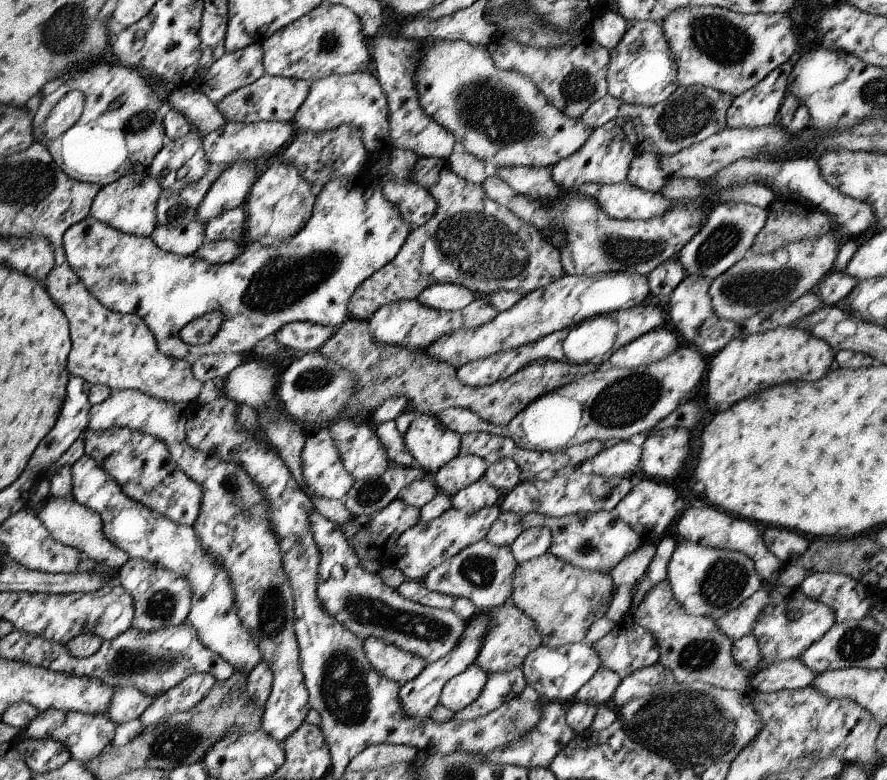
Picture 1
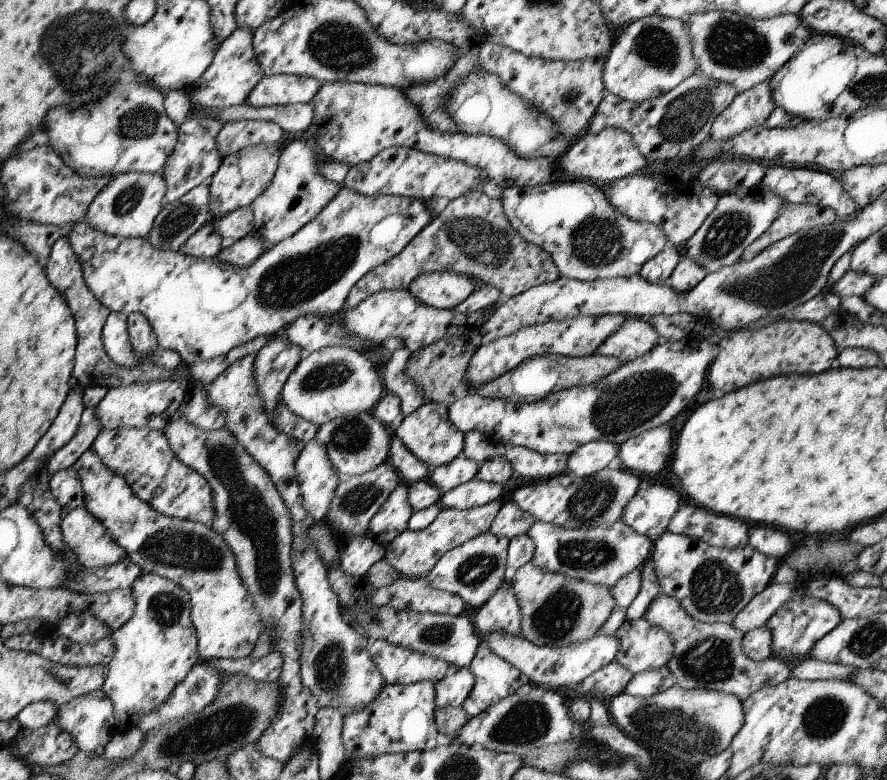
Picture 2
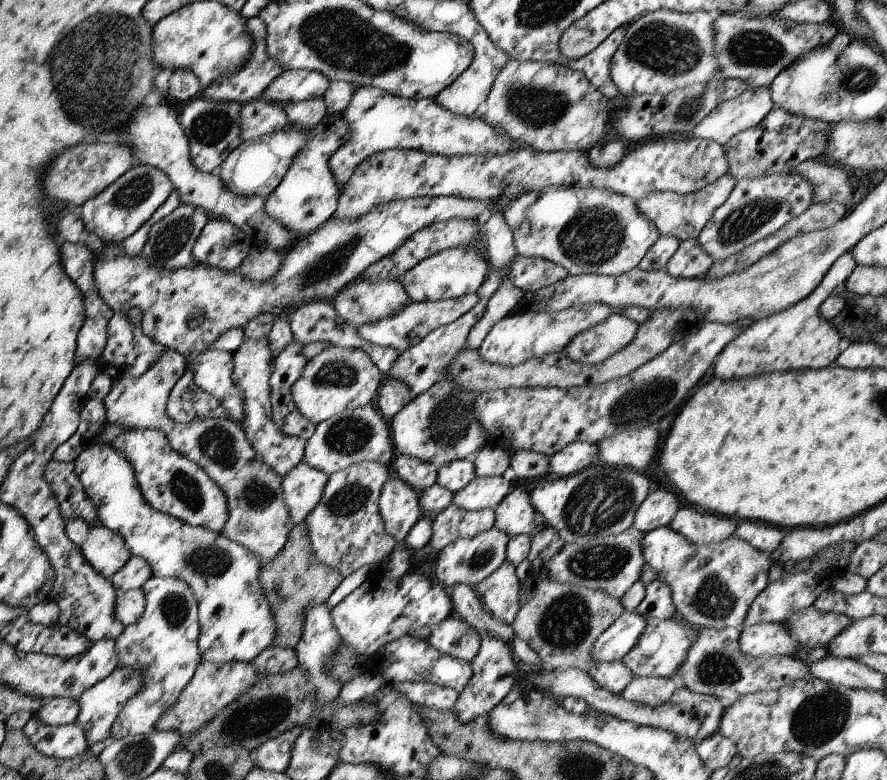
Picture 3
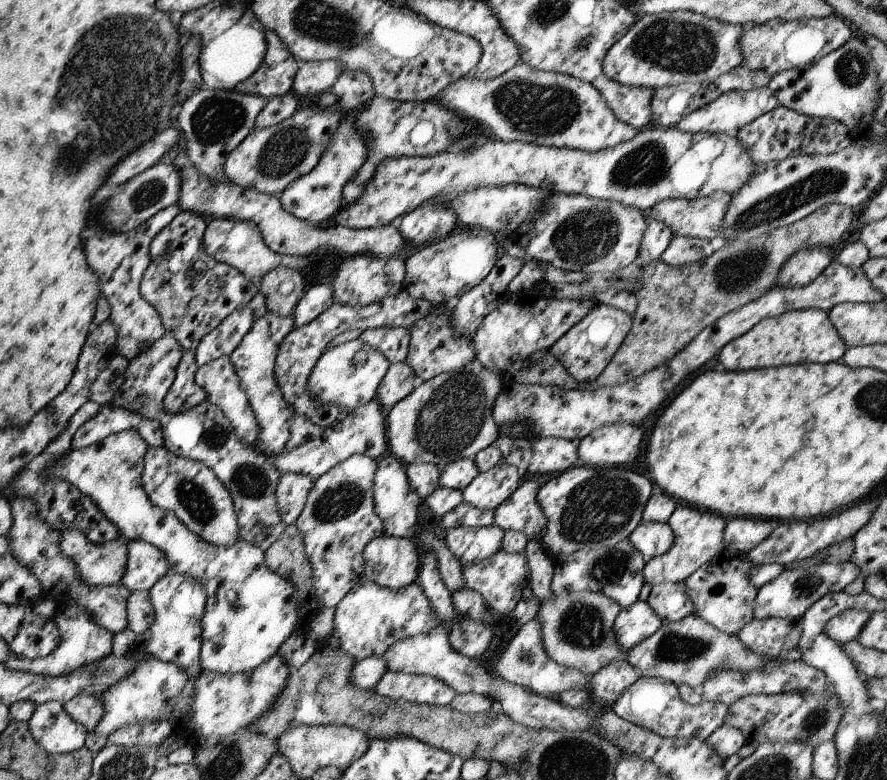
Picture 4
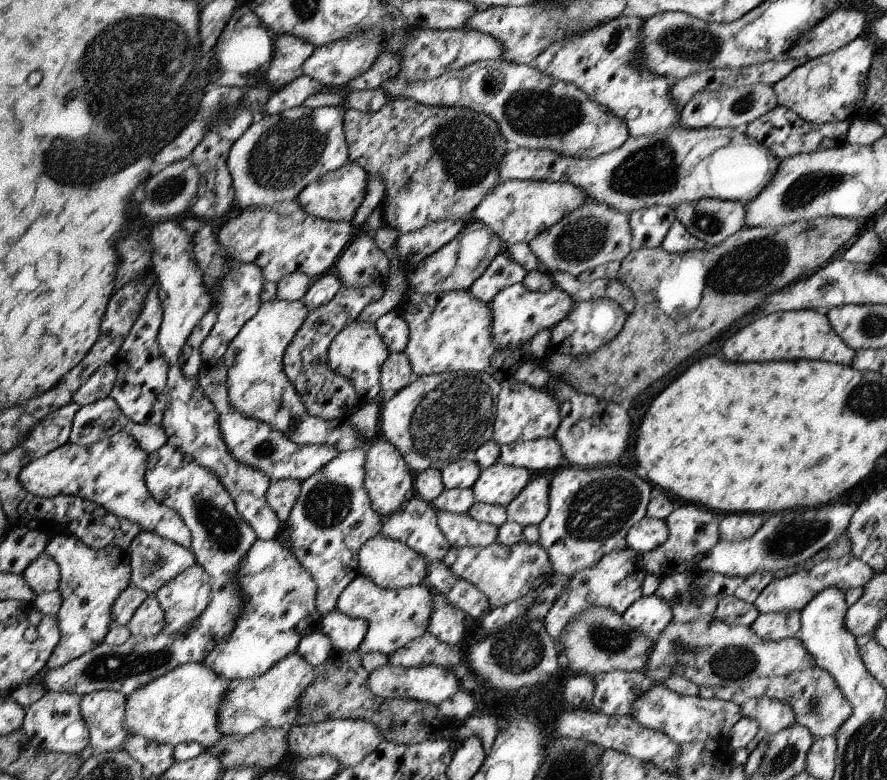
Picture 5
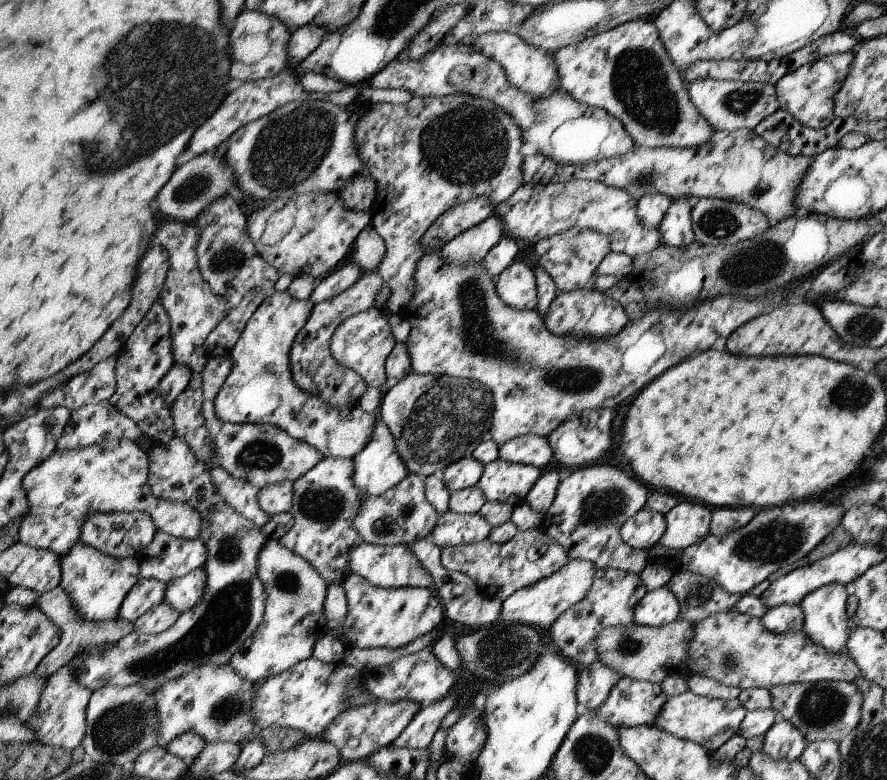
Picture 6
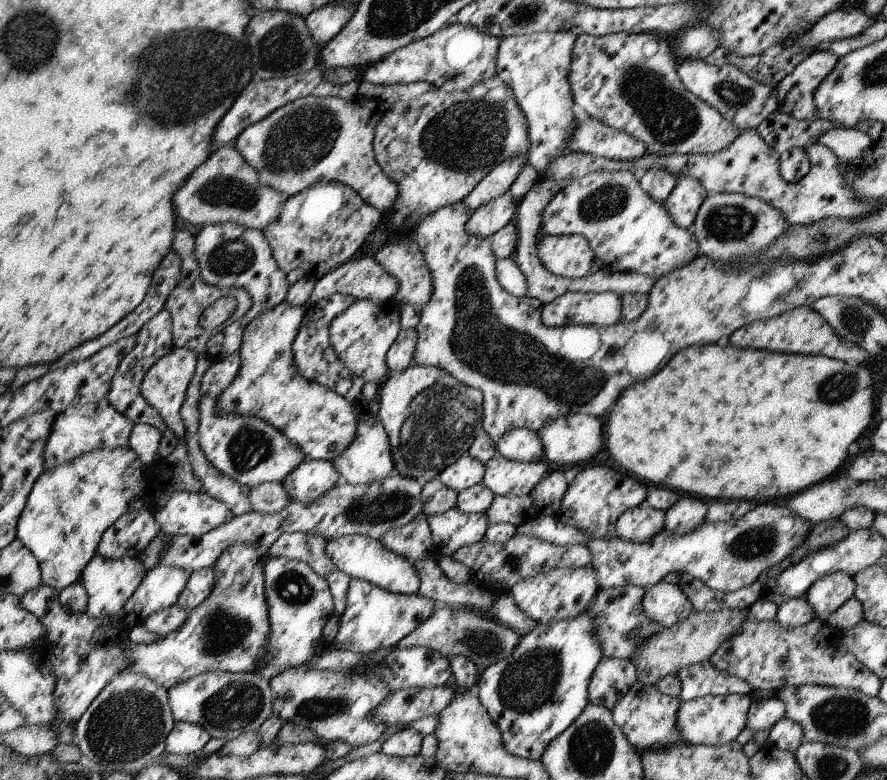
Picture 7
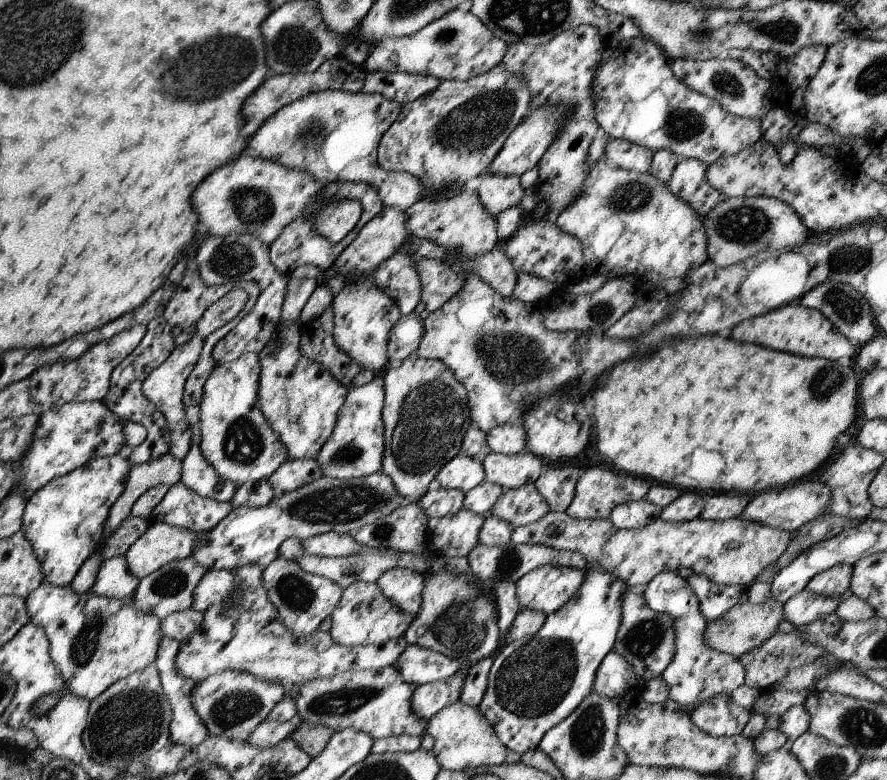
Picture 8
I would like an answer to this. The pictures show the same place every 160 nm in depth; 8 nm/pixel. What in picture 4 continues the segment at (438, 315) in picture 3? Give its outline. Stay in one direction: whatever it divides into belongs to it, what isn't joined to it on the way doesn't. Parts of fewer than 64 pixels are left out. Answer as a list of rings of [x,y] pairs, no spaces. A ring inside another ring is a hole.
[[[401,290],[396,296],[388,295],[383,302],[377,302],[367,307],[360,305],[350,306],[340,302],[335,302],[326,312],[315,318],[311,323],[304,327],[296,327],[286,336],[283,343],[280,343],[278,358],[275,360],[275,381],[279,384],[283,392],[284,400],[287,401],[293,412],[301,417],[309,418],[316,426],[325,429],[330,426],[342,412],[336,405],[329,403],[320,406],[307,389],[307,380],[310,379],[312,369],[317,360],[326,351],[326,345],[338,334],[346,330],[362,328],[365,330],[384,328],[395,329],[404,327],[412,329],[415,323],[430,315],[433,311],[442,313],[443,311],[452,312],[457,305],[457,299],[433,305],[429,300],[412,298],[406,290]]]

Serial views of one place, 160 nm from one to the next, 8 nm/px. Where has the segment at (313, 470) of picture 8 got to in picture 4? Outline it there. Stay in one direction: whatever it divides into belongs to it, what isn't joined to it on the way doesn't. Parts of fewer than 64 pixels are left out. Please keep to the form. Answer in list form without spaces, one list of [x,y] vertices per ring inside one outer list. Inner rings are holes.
[[[354,455],[316,480],[305,510],[295,524],[302,533],[305,553],[313,568],[313,591],[320,608],[336,608],[364,576],[364,552],[386,526],[375,511],[374,486],[378,461]]]

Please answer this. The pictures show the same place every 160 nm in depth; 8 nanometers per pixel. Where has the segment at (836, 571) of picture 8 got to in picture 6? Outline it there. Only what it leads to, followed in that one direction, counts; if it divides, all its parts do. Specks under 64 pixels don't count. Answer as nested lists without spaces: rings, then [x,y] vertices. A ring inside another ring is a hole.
[[[830,583],[807,594],[799,604],[803,612],[803,631],[813,643],[833,655],[848,654],[846,643],[854,626],[847,615],[847,598],[847,585]]]

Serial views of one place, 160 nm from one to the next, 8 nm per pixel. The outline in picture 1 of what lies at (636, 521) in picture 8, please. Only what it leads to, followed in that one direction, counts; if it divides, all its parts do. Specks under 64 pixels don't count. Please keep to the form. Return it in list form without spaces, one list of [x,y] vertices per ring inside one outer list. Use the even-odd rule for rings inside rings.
[[[682,539],[678,541],[670,559],[666,579],[670,581],[675,599],[689,615],[710,617],[714,621],[733,608],[738,608],[744,600],[765,586],[761,576],[755,572],[755,562],[749,556],[738,551],[715,549]]]

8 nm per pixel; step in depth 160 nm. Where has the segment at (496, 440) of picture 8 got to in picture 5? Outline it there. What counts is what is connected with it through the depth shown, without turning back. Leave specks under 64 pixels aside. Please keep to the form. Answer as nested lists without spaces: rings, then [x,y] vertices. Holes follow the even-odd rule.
[[[552,436],[503,444],[498,461],[505,465],[527,468],[530,472],[542,473],[550,468],[560,468],[565,463],[564,458],[559,440]]]

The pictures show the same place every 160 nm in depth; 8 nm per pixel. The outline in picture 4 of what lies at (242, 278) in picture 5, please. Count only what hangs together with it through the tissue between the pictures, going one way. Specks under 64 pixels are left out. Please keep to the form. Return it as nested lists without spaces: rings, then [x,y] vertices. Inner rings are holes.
[[[248,305],[235,310],[202,337],[196,349],[197,366],[208,364],[224,355],[230,357],[252,327],[252,311]]]

